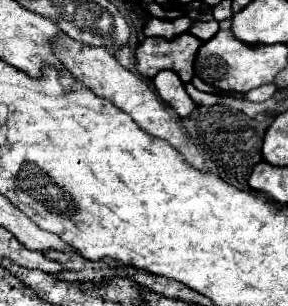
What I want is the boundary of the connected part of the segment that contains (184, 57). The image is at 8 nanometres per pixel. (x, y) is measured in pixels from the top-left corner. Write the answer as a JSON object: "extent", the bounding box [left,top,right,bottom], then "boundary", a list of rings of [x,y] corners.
{"extent":[135,32,201,82],"boundary":[[[183,32],[171,40],[145,38],[135,50],[135,68],[145,78],[155,78],[161,70],[173,70],[183,82],[193,78],[193,60],[201,40]]]}

